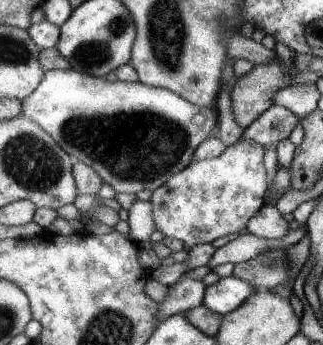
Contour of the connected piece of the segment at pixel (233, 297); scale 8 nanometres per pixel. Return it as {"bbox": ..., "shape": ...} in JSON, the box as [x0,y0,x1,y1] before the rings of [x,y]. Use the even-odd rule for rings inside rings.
{"bbox":[202,275,257,316],"shape":[[[232,275],[225,276],[216,283],[206,286],[202,304],[211,311],[224,316],[236,310],[256,291],[257,288],[245,280],[240,280]]]}

